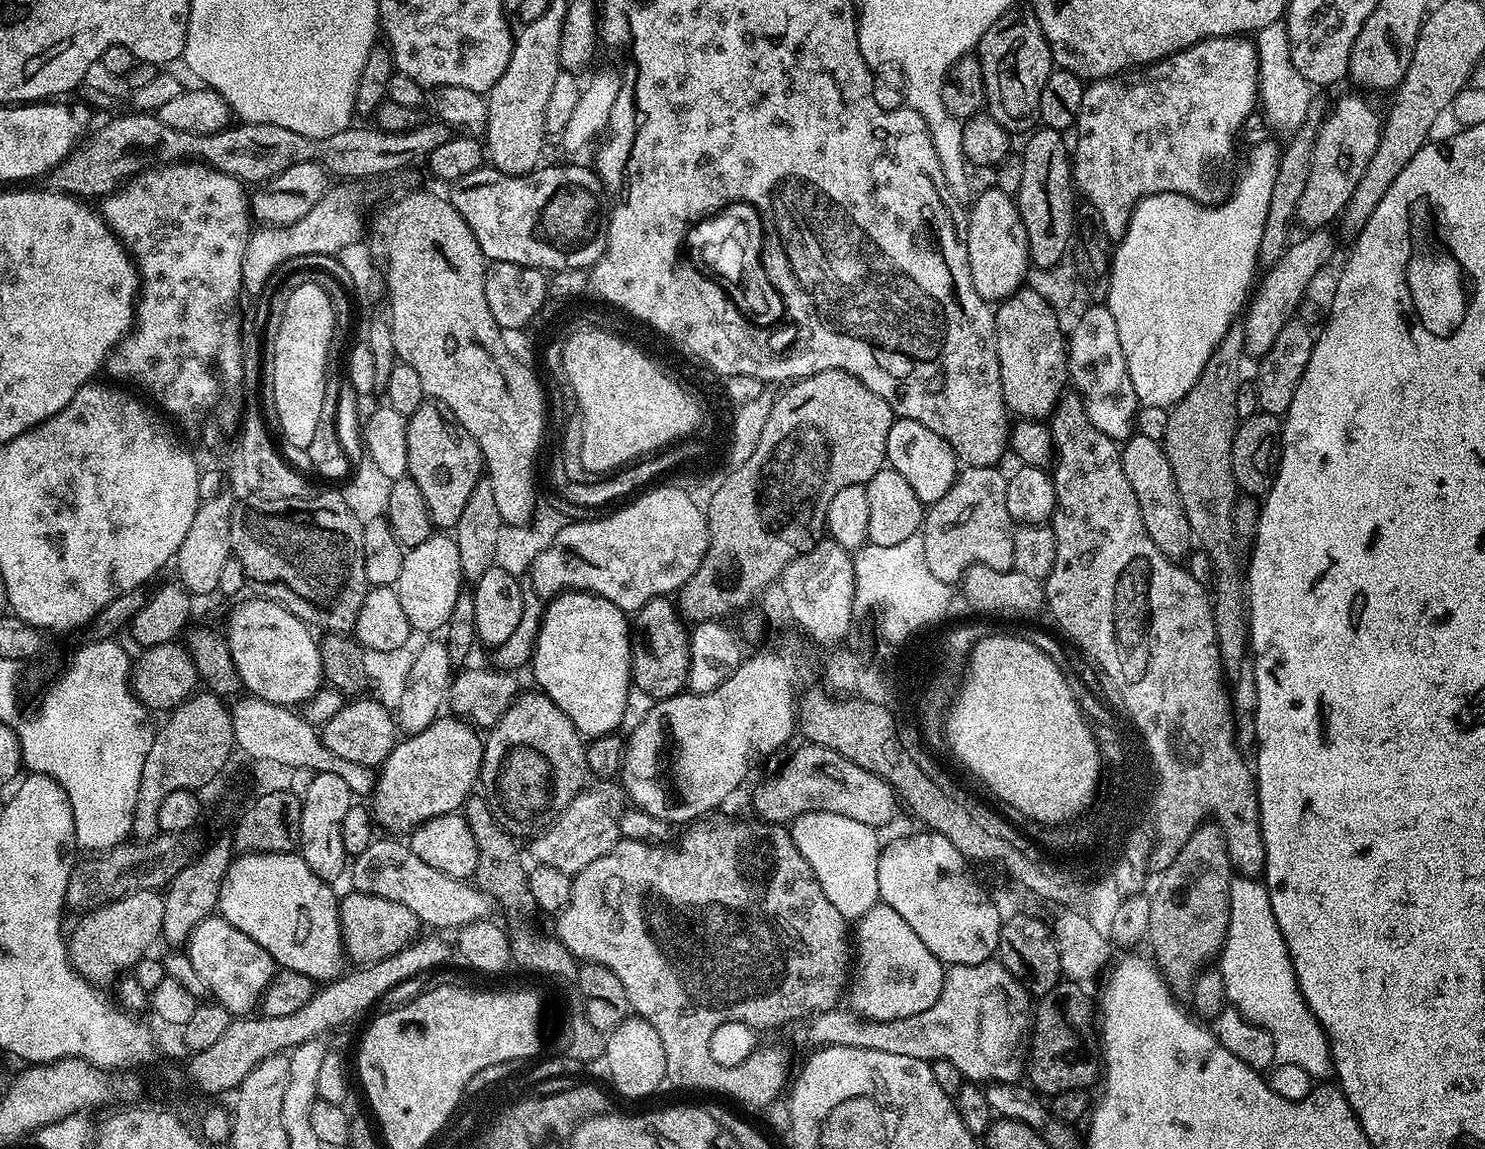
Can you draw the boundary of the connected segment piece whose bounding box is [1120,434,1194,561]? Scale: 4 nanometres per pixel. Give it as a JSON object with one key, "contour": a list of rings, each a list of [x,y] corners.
{"contour":[[[1133,434],[1123,441],[1120,448],[1120,461],[1122,470],[1126,474],[1126,482],[1134,490],[1134,498],[1138,498],[1138,506],[1142,514],[1142,522],[1154,538],[1154,546],[1162,550],[1171,560],[1179,561],[1180,556],[1188,552],[1188,547],[1193,547],[1194,537],[1190,526],[1186,522],[1186,514],[1180,505],[1180,499],[1176,493],[1176,483],[1170,462],[1164,453],[1163,443],[1156,440],[1152,434]]]}

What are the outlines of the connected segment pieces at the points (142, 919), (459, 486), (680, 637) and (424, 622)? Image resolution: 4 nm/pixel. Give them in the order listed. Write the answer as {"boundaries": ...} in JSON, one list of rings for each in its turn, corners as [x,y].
{"boundaries":[[[[137,888],[134,892],[126,892],[122,896],[118,896],[112,899],[109,899],[107,902],[101,903],[104,904],[101,908],[96,908],[93,910],[89,916],[84,916],[76,924],[76,929],[71,929],[70,935],[67,937],[68,941],[68,960],[72,964],[72,968],[76,973],[79,974],[82,978],[86,978],[89,984],[94,984],[97,986],[105,986],[104,984],[111,985],[113,981],[117,979],[121,974],[127,973],[129,970],[135,969],[136,963],[140,960],[145,959],[146,954],[152,948],[152,943],[155,940],[159,941],[161,939],[162,933],[162,914],[164,913],[164,898],[159,891],[150,889],[150,888]]],[[[425,402],[418,406],[418,410],[407,417],[407,422],[408,475],[418,490],[422,490],[433,525],[440,530],[455,529],[474,486],[482,479],[485,463],[480,444],[452,417],[451,410],[439,402]]],[[[659,596],[642,606],[634,616],[634,628],[644,637],[632,642],[632,678],[635,687],[649,692],[653,701],[679,696],[685,691],[690,664],[689,625],[680,616],[675,603],[667,596]]],[[[433,534],[426,538],[426,542],[405,551],[402,574],[398,574],[394,587],[412,629],[436,634],[436,631],[447,628],[464,583],[464,571],[455,539],[448,534]]]]}

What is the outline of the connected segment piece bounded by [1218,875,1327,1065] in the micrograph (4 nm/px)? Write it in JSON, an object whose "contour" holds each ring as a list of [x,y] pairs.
{"contour":[[[1237,875],[1229,884],[1229,910],[1227,934],[1218,956],[1218,967],[1222,974],[1223,986],[1226,987],[1227,1001],[1237,1008],[1245,1019],[1267,1028],[1269,1032],[1281,1041],[1292,1040],[1293,1061],[1307,1065],[1308,1048],[1327,1047],[1327,1036],[1323,1028],[1314,1019],[1312,1011],[1297,986],[1297,978],[1293,970],[1293,962],[1289,956],[1288,947],[1278,930],[1273,908],[1270,906],[1268,891],[1261,881],[1253,877]]]}

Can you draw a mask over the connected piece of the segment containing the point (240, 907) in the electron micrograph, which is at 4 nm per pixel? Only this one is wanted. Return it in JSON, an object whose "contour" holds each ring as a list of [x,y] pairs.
{"contour":[[[295,851],[246,852],[233,859],[226,878],[220,883],[218,912],[226,922],[230,922],[230,926],[242,930],[242,934],[258,942],[258,946],[270,953],[281,969],[304,974],[317,982],[327,982],[337,979],[346,965],[344,943],[340,941],[340,905],[332,888],[333,885],[318,878],[318,874],[306,866],[303,856]]]}

